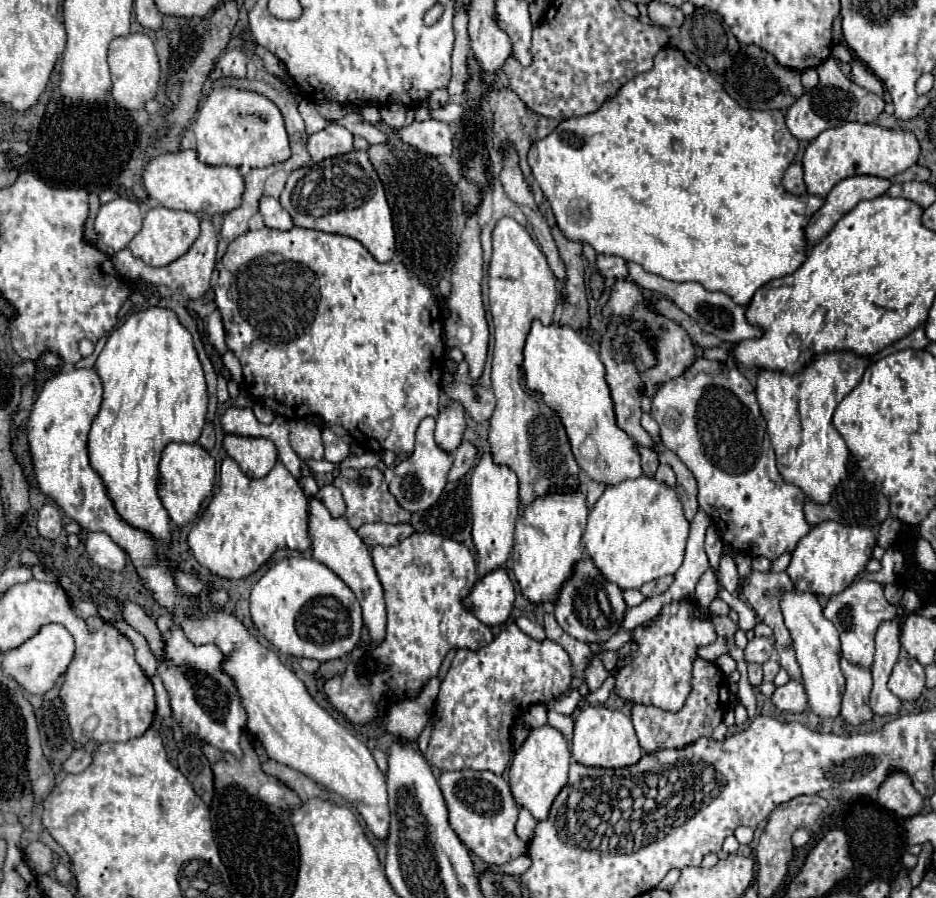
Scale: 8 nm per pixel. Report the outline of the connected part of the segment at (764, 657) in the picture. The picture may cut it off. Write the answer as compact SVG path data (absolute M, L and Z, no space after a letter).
M751 638L745 648L745 662L763 664L771 658L771 652L773 652L773 644L769 638Z

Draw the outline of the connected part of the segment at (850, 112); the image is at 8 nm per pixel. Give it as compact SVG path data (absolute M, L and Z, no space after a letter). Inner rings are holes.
M827 58L819 68L819 84L805 92L789 110L787 110L787 128L789 132L799 138L799 140L813 140L817 138L817 134L821 134L827 128L833 126L843 126L845 122L873 122L881 112L883 112L883 98L879 98L877 94L867 92L865 88L857 86L853 80L849 80L847 76L843 76L843 72L839 70L837 62L833 58ZM865 100L865 104L863 104Z

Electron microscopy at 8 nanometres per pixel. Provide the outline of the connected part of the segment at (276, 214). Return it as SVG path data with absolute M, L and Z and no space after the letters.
M261 196L259 212L265 218L265 226L269 226L269 228L277 228L277 230L293 228L293 220L291 220L289 212L279 204L279 200L275 200L271 196Z

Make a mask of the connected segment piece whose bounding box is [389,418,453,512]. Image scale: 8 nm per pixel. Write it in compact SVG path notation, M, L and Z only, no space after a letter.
M425 418L417 428L417 446L415 446L411 458L397 464L393 468L393 474L389 476L389 490L395 496L397 504L407 512L427 510L433 502L439 500L439 496L447 484L447 472L453 464L453 456L443 452L435 444L433 430L435 430L435 418Z

